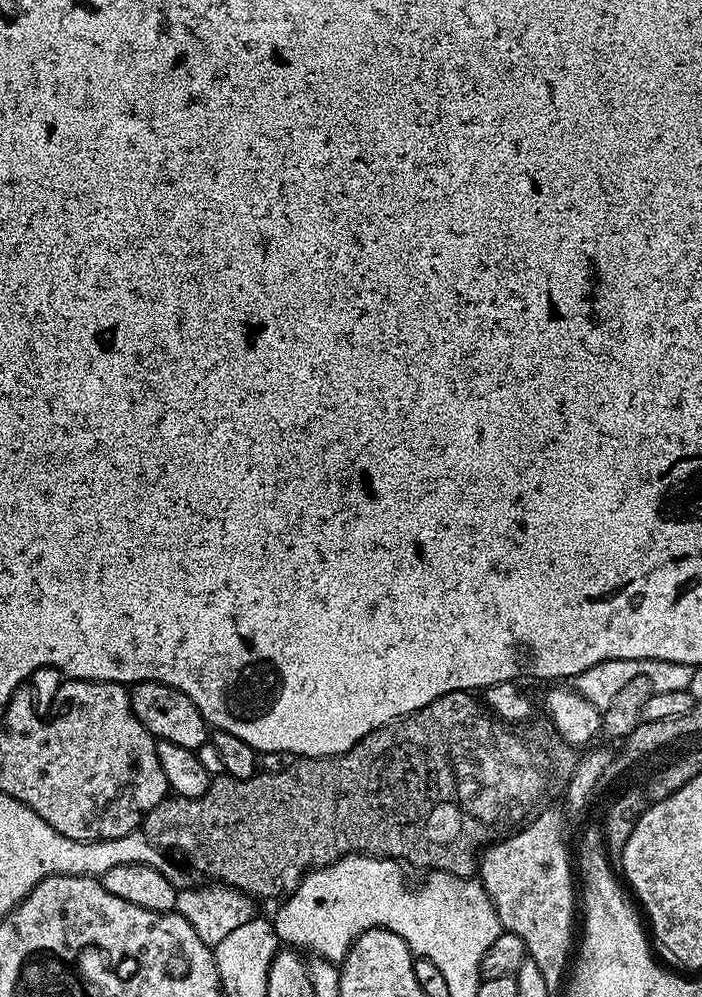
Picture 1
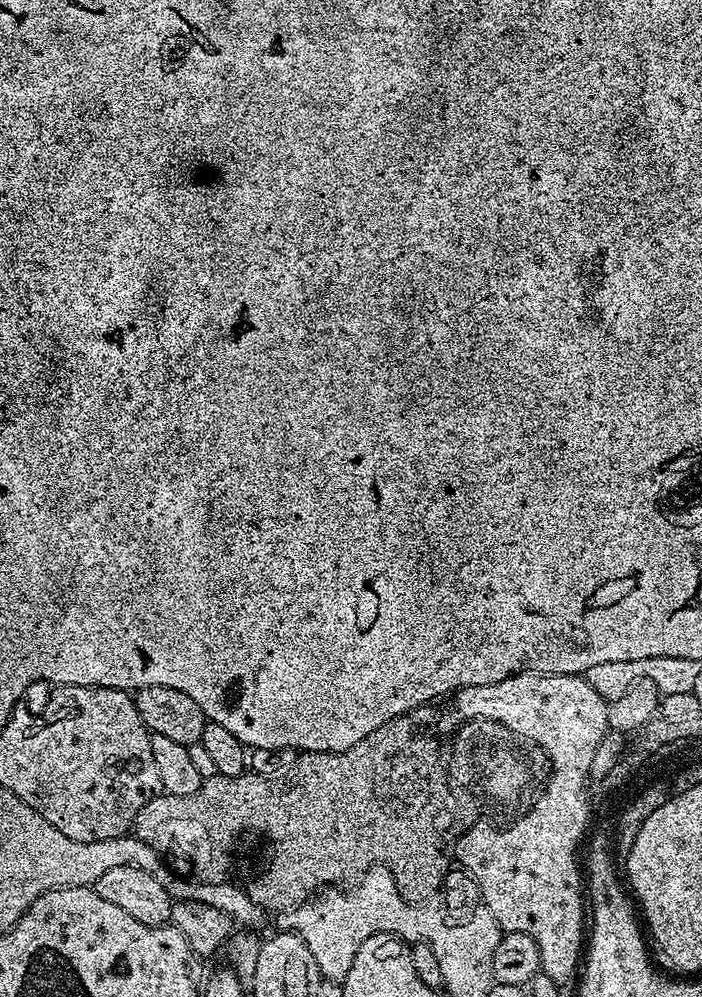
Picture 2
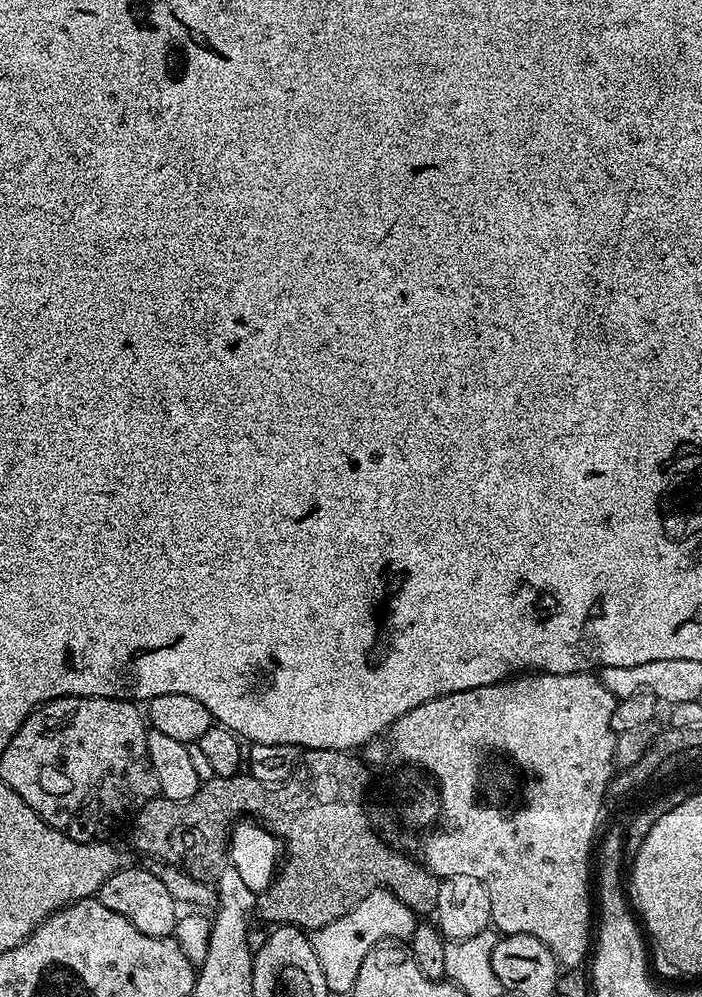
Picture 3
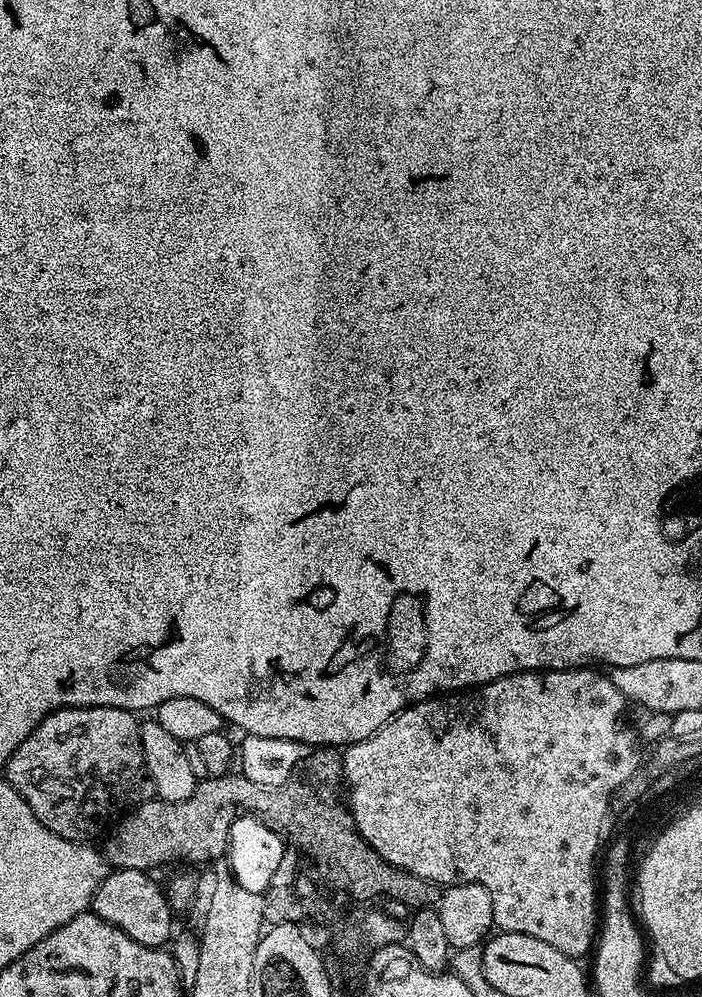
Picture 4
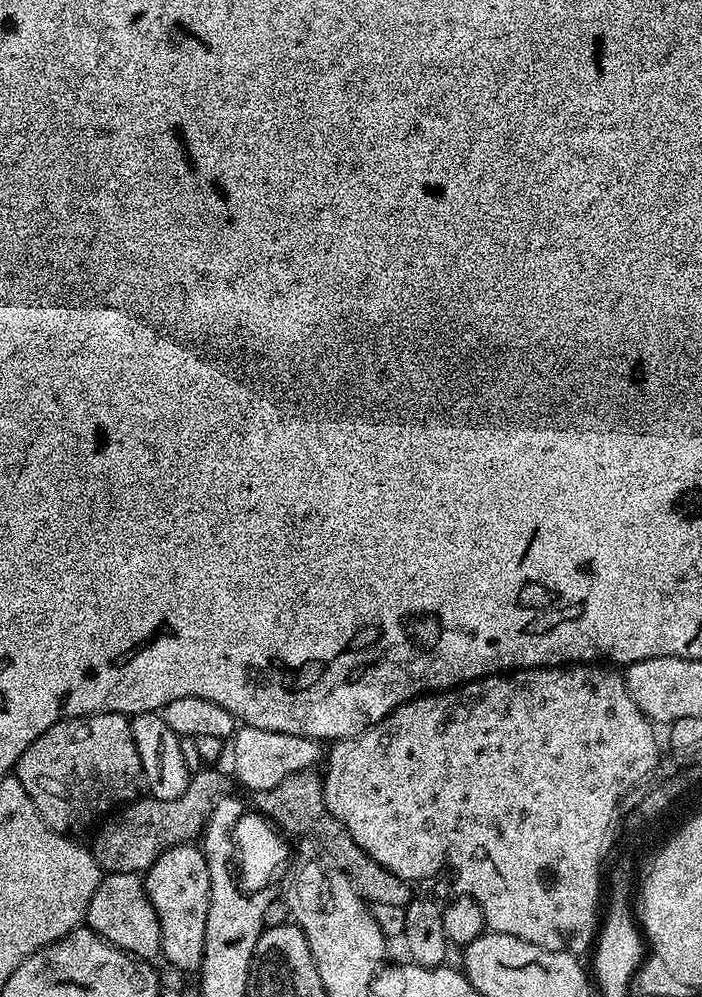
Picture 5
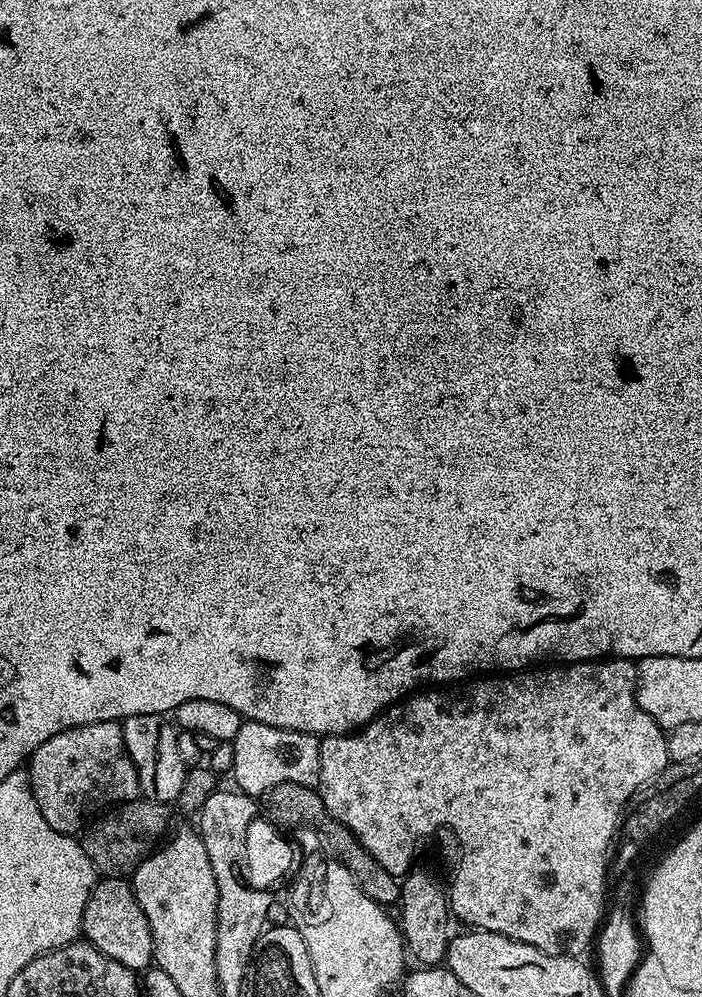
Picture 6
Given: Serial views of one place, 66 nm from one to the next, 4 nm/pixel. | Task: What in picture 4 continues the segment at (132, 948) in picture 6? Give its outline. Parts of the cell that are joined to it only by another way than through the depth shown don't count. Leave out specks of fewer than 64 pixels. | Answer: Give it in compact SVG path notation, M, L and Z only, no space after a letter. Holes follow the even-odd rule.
M117 868L109 871L108 877L98 886L90 911L98 918L110 922L122 930L134 942L147 948L164 948L173 939L172 920L168 917L169 905L166 892L151 880L149 873L142 868Z

